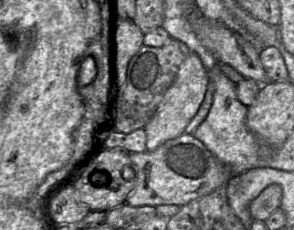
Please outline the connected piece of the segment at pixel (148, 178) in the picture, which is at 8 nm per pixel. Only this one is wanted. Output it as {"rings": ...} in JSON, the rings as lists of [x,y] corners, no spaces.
{"rings":[[[185,132],[153,151],[129,152],[129,157],[136,175],[135,188],[126,198],[130,206],[183,206],[226,185],[231,178],[225,165],[204,144]]]}

